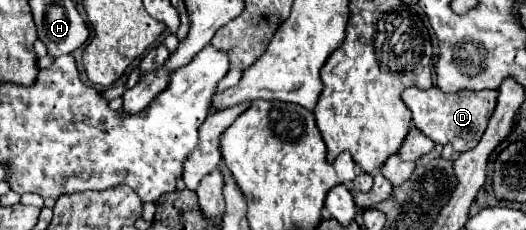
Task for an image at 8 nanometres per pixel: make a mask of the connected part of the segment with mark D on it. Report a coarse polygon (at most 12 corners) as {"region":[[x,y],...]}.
{"region":[[496,91],[402,93],[412,123],[464,153],[480,141]]}

